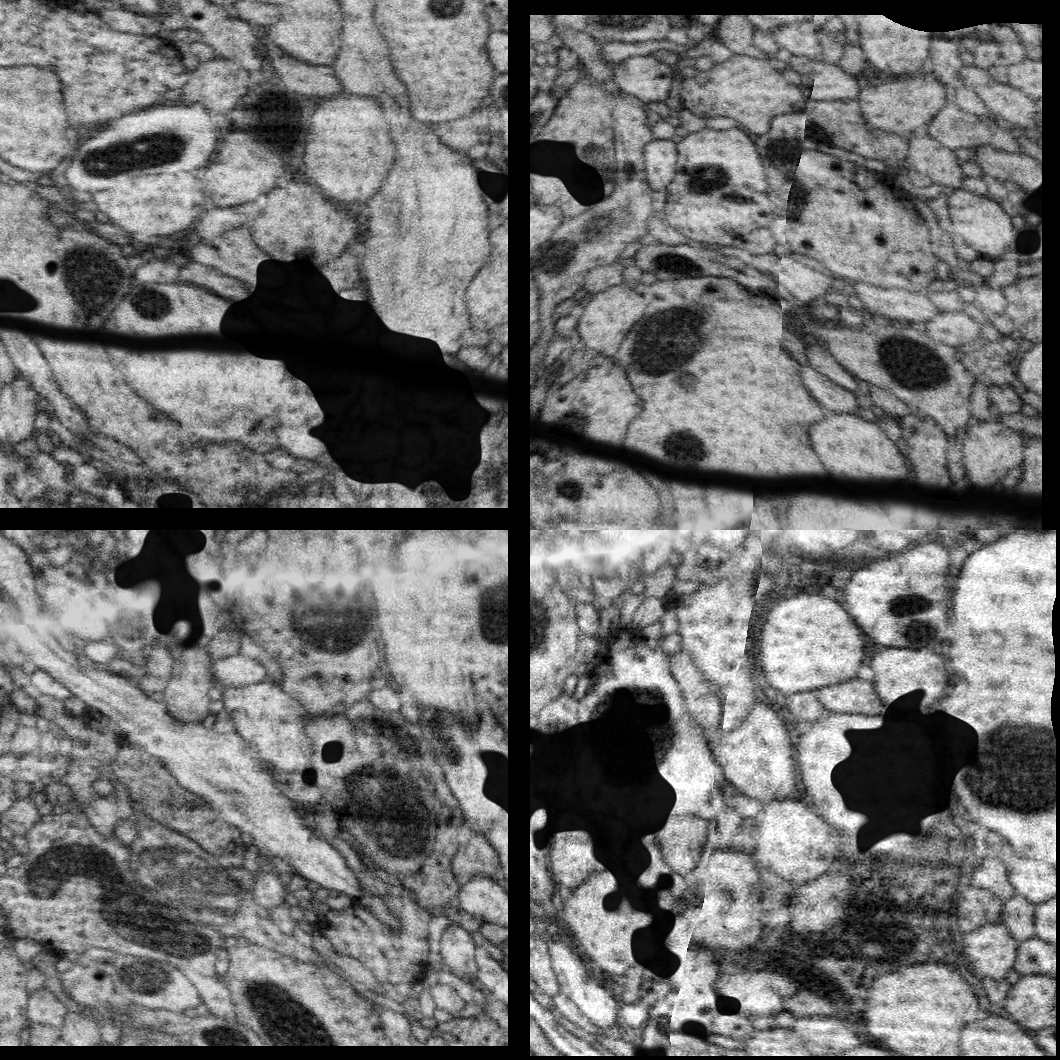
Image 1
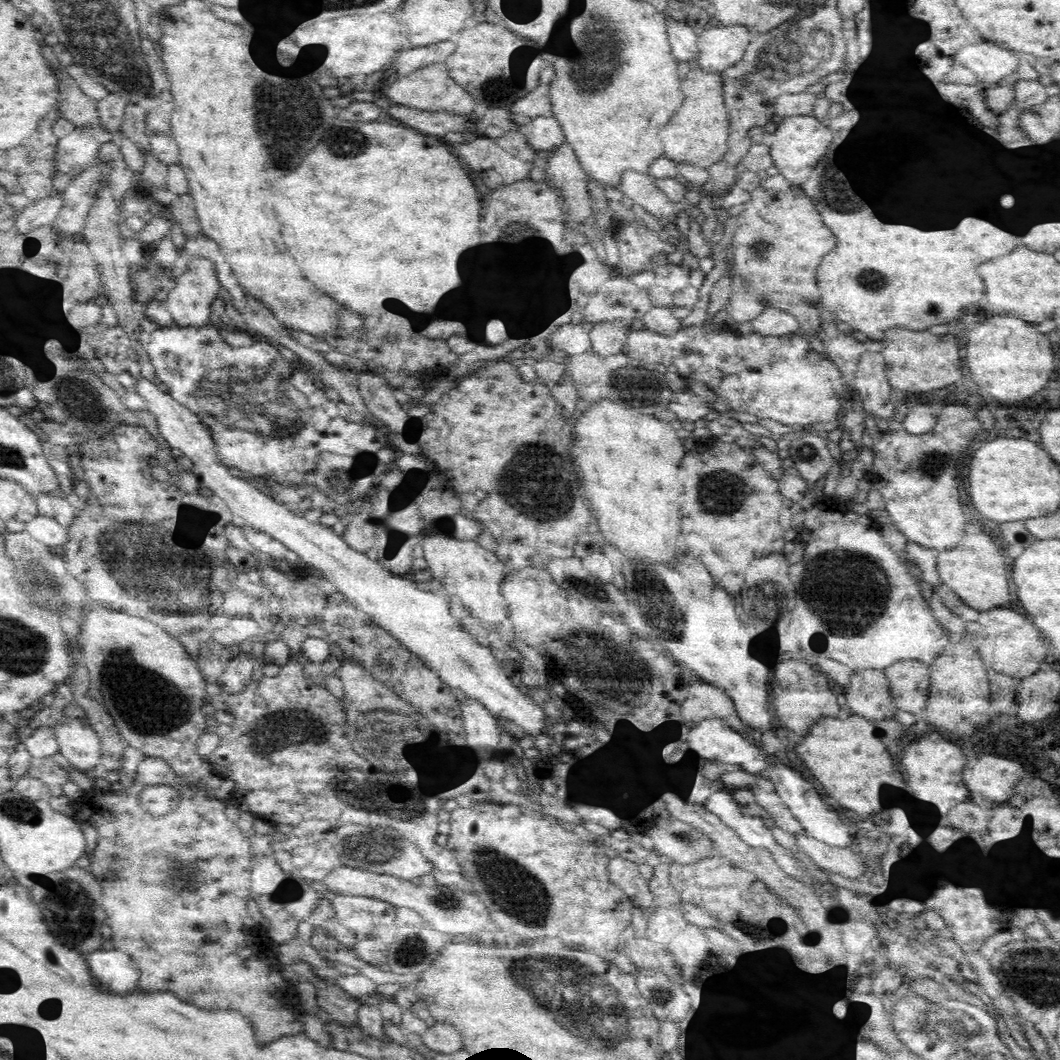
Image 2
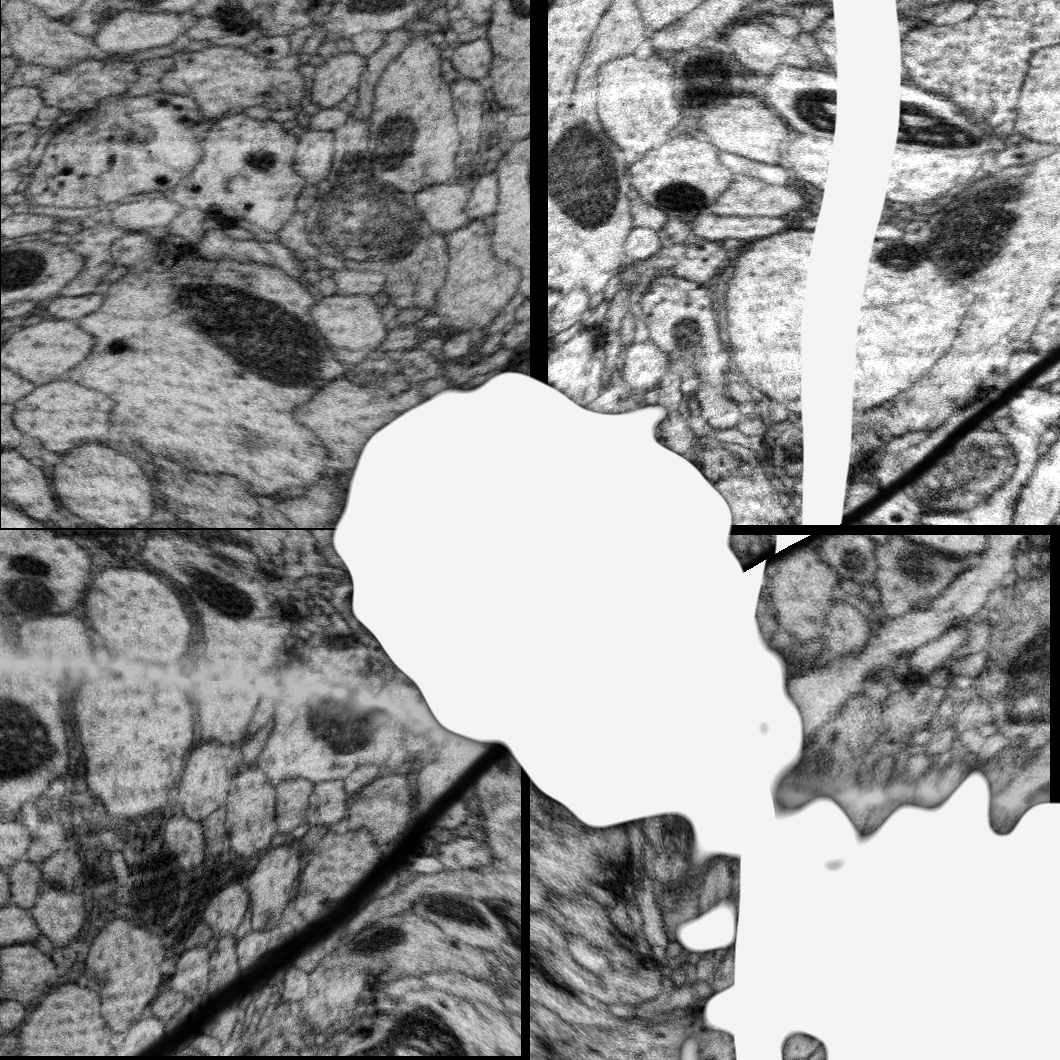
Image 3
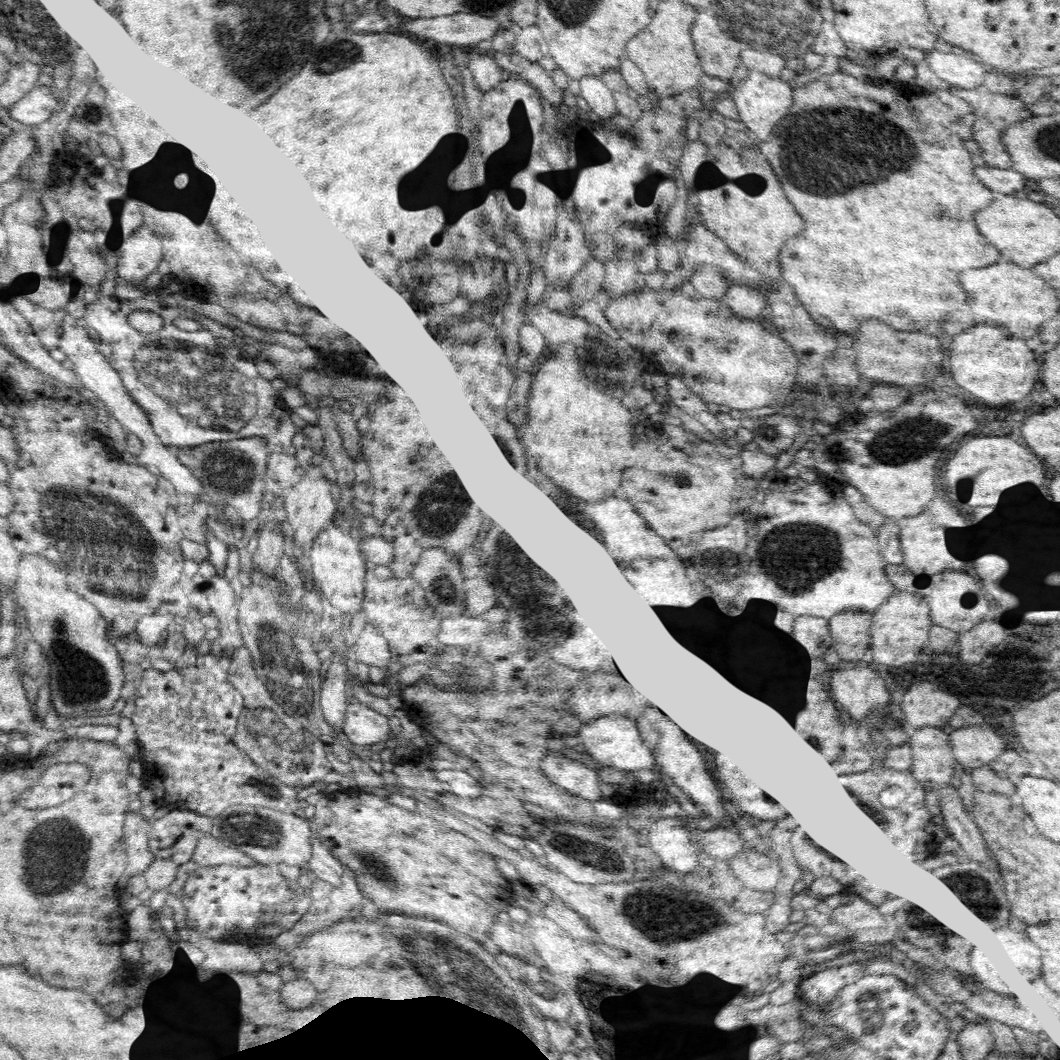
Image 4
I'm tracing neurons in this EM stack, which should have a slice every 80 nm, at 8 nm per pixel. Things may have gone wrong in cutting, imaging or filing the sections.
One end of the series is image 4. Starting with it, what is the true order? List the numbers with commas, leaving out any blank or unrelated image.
4, 3, 2, 1

